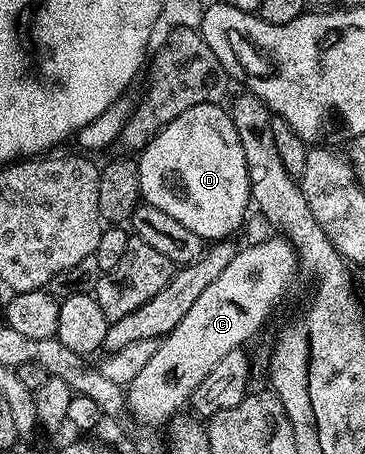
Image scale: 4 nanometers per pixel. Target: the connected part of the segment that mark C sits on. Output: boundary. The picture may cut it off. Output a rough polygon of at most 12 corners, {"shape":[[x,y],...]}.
{"shape":[[243,244],[126,389],[162,427],[261,331],[298,255]]}

